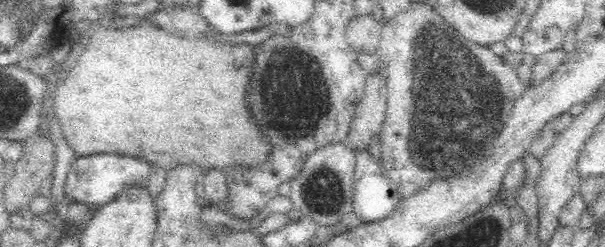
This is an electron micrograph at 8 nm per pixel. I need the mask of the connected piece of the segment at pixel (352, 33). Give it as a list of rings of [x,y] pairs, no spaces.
[[[354,16],[345,30],[348,44],[358,53],[373,53],[380,40],[380,24],[374,16]]]

